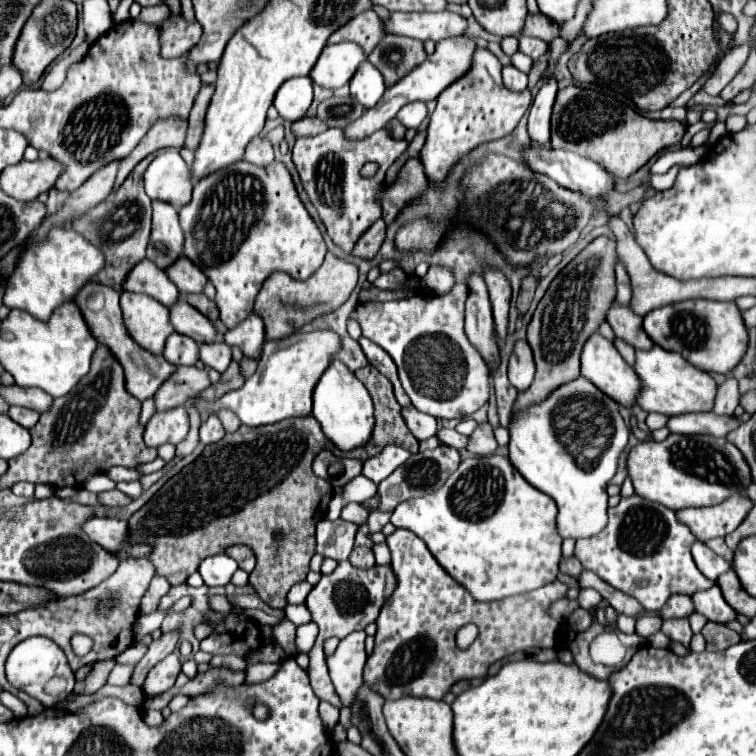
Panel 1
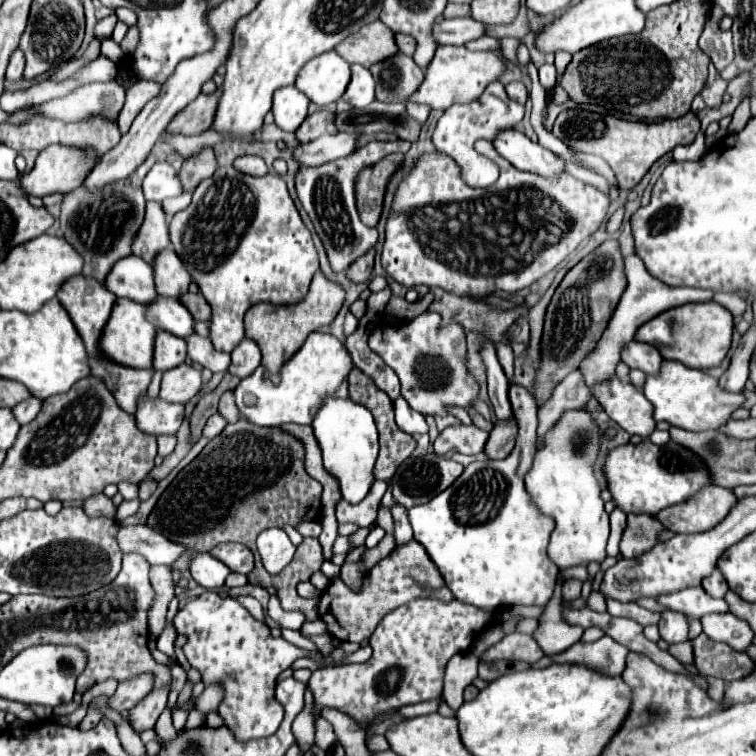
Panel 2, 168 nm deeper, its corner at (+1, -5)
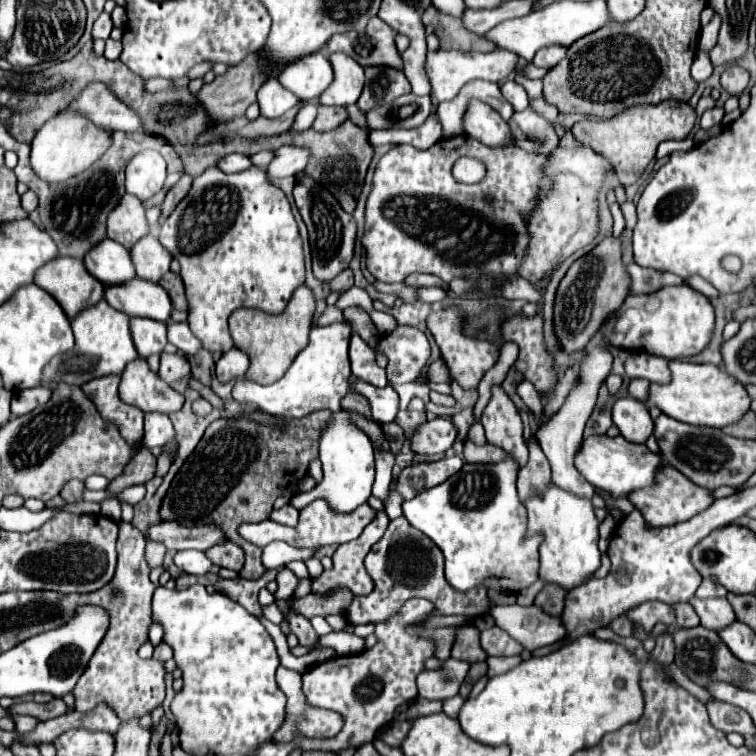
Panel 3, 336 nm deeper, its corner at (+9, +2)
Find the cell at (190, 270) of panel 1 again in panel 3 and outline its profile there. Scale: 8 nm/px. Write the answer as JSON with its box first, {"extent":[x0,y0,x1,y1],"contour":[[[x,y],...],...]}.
{"extent":[131,235,173,283],"contour":[[[145,235],[131,249],[131,259],[135,259],[137,277],[141,277],[145,281],[151,281],[151,283],[159,283],[161,277],[165,273],[169,273],[173,257],[159,243],[159,239],[155,239],[153,235]]]}

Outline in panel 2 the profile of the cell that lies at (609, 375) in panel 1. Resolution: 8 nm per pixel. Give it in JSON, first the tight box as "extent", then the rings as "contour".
{"extent":[595,376,655,438],"contour":[[[617,376],[597,386],[595,398],[601,402],[607,416],[615,420],[625,432],[649,438],[655,430],[651,402],[647,402],[645,394],[639,388],[621,384]]]}

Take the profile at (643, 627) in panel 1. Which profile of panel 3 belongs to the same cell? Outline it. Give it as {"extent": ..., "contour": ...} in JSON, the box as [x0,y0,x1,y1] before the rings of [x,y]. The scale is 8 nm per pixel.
{"extent":[609,615,635,637],"contour":[[[621,615],[621,617],[617,617],[617,619],[613,619],[611,621],[611,625],[609,625],[617,635],[623,635],[623,637],[631,637],[633,633],[635,633],[635,623],[631,621],[631,619],[627,619],[625,615]]]}

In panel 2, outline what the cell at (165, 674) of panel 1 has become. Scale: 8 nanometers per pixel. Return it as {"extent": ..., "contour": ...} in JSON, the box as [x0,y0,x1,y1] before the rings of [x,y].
{"extent":[129,690,169,734],"contour":[[[155,690],[151,694],[147,694],[131,712],[129,712],[129,720],[131,726],[137,734],[141,734],[143,730],[149,730],[155,726],[159,714],[165,710],[167,704],[167,694],[169,690]]]}

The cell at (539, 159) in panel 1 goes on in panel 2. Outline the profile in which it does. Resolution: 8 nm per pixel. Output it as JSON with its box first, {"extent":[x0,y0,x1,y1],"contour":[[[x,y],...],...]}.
{"extent":[491,128,563,176],"contour":[[[513,128],[499,132],[491,144],[519,170],[535,172],[539,176],[555,176],[563,172],[563,162],[553,152],[541,144],[531,142],[523,132],[517,132]]]}

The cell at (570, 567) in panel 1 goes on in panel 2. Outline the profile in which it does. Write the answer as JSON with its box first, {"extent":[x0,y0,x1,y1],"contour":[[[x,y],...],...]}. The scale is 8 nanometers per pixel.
{"extent":[563,580,581,602],"contour":[[[567,580],[563,584],[563,600],[573,602],[579,596],[581,596],[581,580]]]}

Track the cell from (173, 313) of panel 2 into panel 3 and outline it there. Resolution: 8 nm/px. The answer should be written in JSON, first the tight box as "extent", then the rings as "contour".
{"extent":[105,277,173,323],"contour":[[[135,277],[131,283],[123,283],[123,287],[107,287],[105,299],[111,303],[111,307],[131,317],[147,317],[161,323],[167,323],[173,311],[167,291],[163,291],[161,285],[147,283],[139,277]]]}

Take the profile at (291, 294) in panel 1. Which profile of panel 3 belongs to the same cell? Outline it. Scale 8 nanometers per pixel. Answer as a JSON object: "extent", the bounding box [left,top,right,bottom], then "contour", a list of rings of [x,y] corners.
{"extent":[229,285,315,385],"contour":[[[301,285],[291,301],[287,303],[285,311],[279,315],[265,313],[261,309],[237,309],[229,317],[229,331],[233,335],[235,347],[247,351],[251,365],[247,371],[247,377],[261,383],[269,385],[287,371],[291,365],[291,359],[309,343],[309,331],[313,325],[313,315],[315,315],[315,295],[307,285]]]}

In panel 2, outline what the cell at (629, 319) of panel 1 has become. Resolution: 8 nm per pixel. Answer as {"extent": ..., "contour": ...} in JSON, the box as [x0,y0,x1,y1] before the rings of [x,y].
{"extent":[623,340,663,374],"contour":[[[631,340],[625,346],[625,350],[623,350],[623,362],[631,370],[637,368],[637,370],[643,370],[645,374],[659,374],[663,356],[659,354],[659,350],[655,346],[649,346],[649,344]]]}

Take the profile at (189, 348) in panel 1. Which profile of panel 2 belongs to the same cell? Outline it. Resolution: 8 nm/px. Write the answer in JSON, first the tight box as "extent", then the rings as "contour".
{"extent":[153,330,187,372],"contour":[[[159,330],[159,334],[155,334],[155,358],[153,358],[155,370],[163,372],[171,370],[183,364],[185,358],[187,358],[187,344],[183,338],[175,338],[165,330]]]}

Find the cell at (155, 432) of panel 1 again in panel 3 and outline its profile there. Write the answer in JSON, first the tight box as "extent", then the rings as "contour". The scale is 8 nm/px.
{"extent":[119,359,183,415],"contour":[[[137,359],[131,367],[125,367],[121,373],[119,397],[129,405],[139,407],[143,413],[155,411],[171,415],[183,407],[183,395],[163,383],[159,375],[147,367],[145,359]]]}

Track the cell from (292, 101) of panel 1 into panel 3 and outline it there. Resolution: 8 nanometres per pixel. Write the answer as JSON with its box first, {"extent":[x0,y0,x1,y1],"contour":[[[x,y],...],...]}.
{"extent":[257,79,299,119],"contour":[[[267,79],[261,85],[257,101],[261,107],[261,115],[269,119],[285,115],[289,109],[293,109],[299,103],[299,99],[295,99],[295,95],[289,89],[285,89],[277,79]]]}

